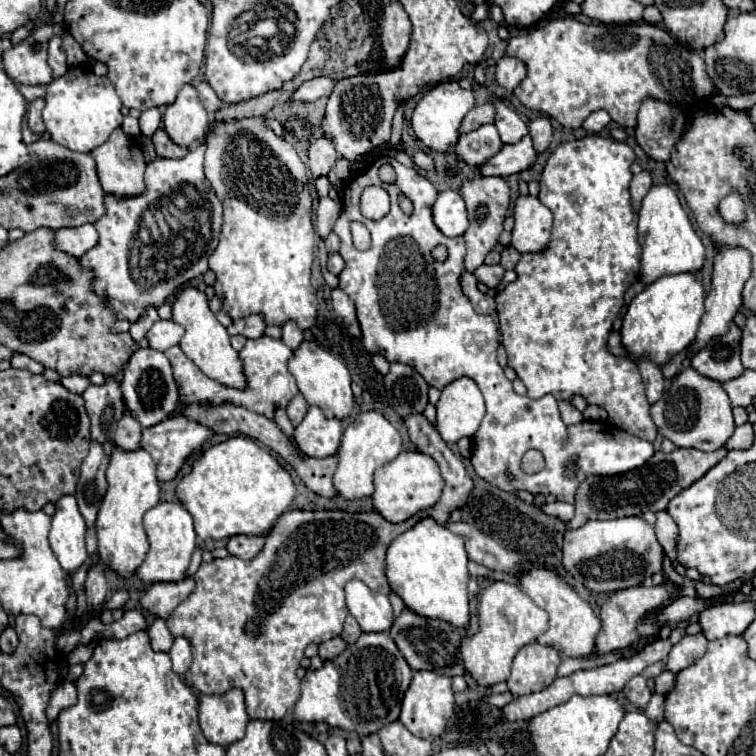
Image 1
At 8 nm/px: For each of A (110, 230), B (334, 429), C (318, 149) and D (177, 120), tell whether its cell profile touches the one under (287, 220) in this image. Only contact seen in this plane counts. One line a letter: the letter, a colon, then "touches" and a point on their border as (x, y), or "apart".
A: touches (216, 197)
B: apart
C: touches (308, 170)
D: touches (206, 130)

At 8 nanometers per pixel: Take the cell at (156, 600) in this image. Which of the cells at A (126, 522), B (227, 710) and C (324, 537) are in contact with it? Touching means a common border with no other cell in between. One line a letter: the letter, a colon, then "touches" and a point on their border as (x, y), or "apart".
A: apart
B: apart
C: touches (184, 598)

